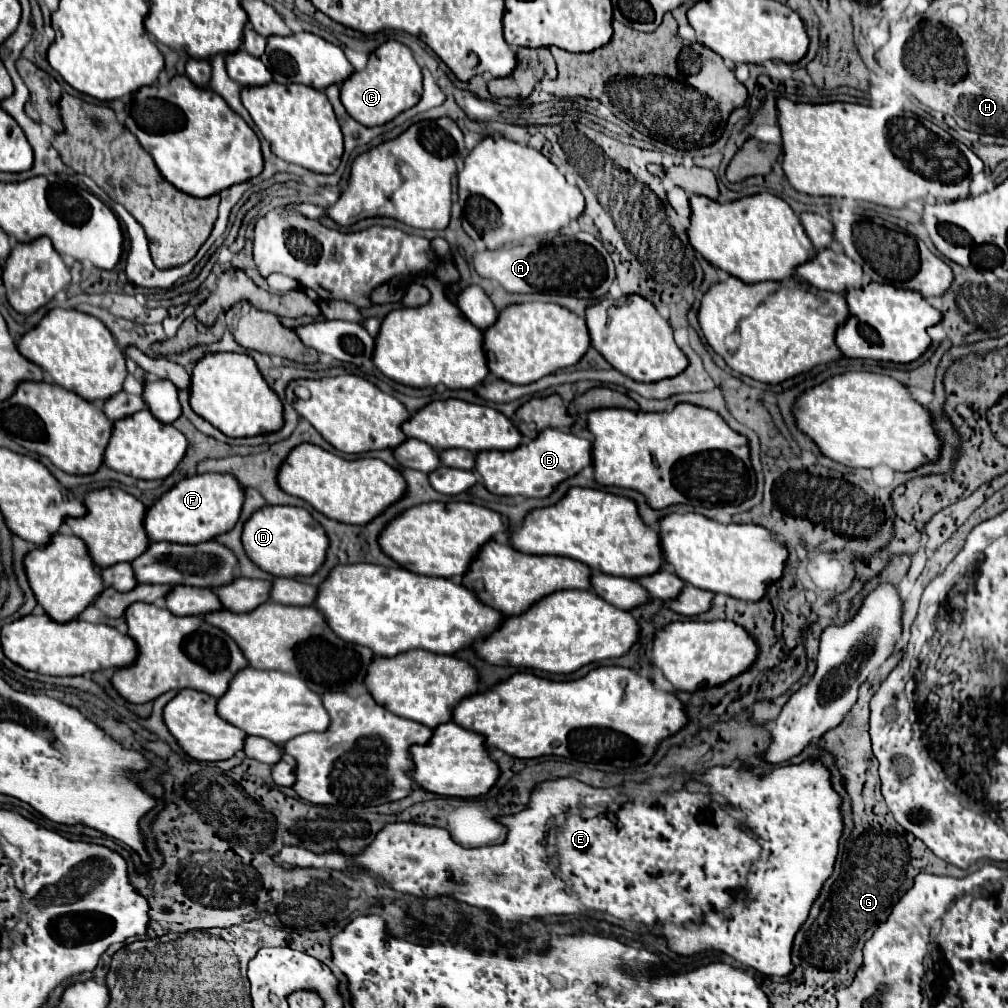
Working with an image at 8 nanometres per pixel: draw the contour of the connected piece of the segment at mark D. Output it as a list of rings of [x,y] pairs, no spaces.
[[[263,506],[243,524],[241,542],[247,558],[271,576],[311,576],[325,560],[329,540],[325,530],[311,518],[305,508],[295,506]]]

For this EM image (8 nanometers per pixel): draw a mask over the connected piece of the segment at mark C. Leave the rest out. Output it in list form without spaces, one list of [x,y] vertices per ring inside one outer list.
[[[387,40],[371,56],[363,70],[353,72],[341,84],[341,102],[351,118],[363,126],[377,126],[393,120],[403,110],[415,106],[421,98],[421,68],[417,66],[411,50],[401,42]]]

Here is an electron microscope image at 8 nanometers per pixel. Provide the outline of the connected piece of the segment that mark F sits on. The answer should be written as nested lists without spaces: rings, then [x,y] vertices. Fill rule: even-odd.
[[[195,474],[191,478],[179,480],[169,492],[165,492],[143,518],[143,528],[147,538],[181,542],[181,544],[197,544],[215,538],[231,530],[241,514],[243,506],[243,488],[229,474]]]

